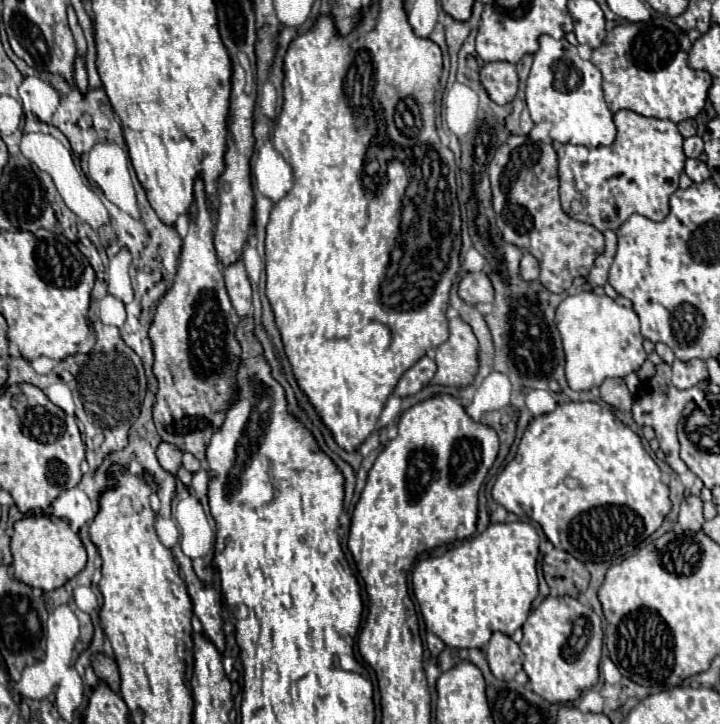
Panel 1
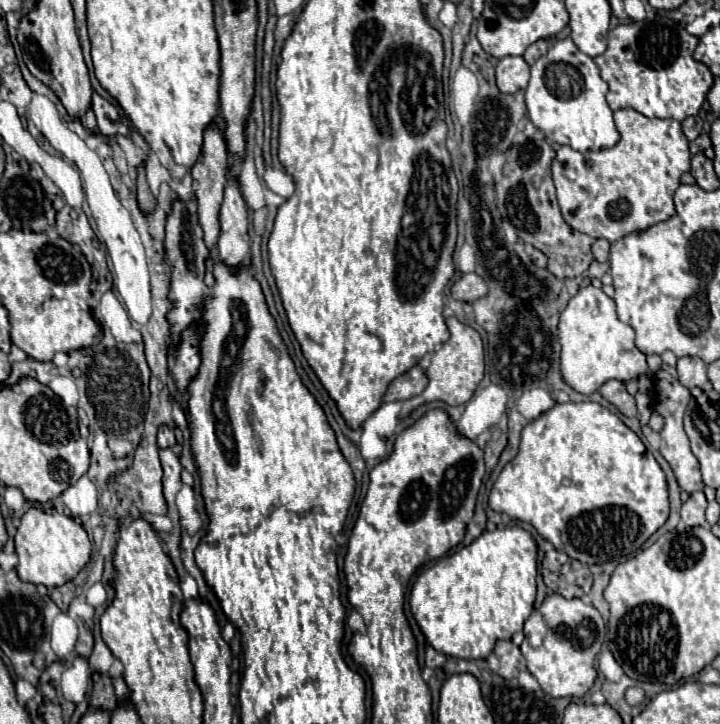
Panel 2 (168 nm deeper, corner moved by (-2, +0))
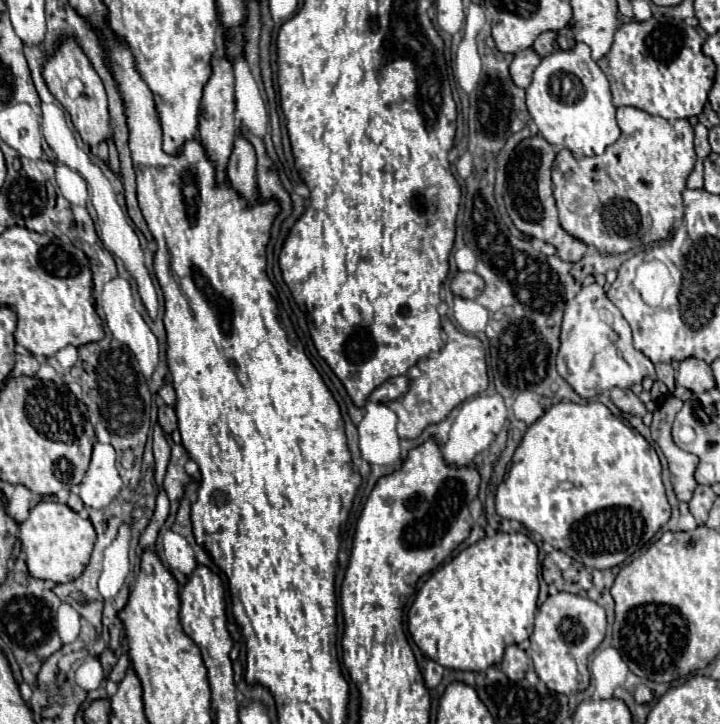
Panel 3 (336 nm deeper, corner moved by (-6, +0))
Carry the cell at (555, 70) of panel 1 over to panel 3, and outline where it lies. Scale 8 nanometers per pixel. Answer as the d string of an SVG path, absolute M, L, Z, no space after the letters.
M575 43L573 49L559 49L543 57L533 73L533 83L527 87L527 109L539 133L553 147L565 147L575 157L601 155L621 133L615 121L609 81L591 59L591 49L585 43Z

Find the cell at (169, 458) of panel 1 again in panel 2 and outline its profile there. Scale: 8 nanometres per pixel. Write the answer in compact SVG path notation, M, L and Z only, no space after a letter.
M165 425L159 427L159 435L157 437L159 437L159 447L161 449L171 449L177 443L175 441L175 433L169 427L165 427Z

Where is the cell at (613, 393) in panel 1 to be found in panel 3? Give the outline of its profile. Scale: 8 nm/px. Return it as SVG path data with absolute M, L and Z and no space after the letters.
M613 387L611 389L611 401L615 403L617 409L621 409L627 415L643 417L647 413L645 405L641 403L641 399L631 389L617 389L617 387Z

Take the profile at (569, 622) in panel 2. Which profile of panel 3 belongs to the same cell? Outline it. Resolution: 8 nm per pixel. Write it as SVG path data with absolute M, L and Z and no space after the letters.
M571 593L549 595L535 615L535 629L529 637L531 647L527 655L535 665L539 679L555 693L573 695L589 687L587 661L589 655L599 647L605 637L605 609L591 601L589 597L579 597Z

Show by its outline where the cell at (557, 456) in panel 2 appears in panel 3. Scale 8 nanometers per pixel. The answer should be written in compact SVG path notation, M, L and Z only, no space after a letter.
M589 401L583 405L577 403L555 403L551 405L545 415L541 419L537 419L523 435L523 441L519 443L511 467L505 473L505 479L499 483L497 493L495 493L495 507L497 507L497 515L505 517L505 519L513 519L523 523L529 531L535 531L543 537L543 541L547 541L549 545L553 545L555 549L571 555L575 561L583 563L589 569L611 569L621 565L627 557L631 557L635 551L639 551L641 547L645 547L653 535L669 521L671 517L671 505L667 503L665 497L665 487L661 481L661 463L659 457L655 453L655 449L645 441L645 437L641 433L637 433L625 419L615 417L603 403L599 401Z

